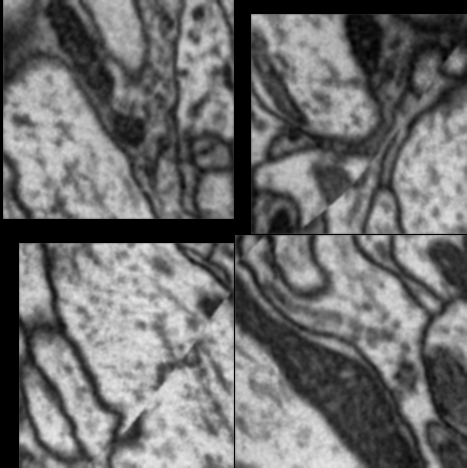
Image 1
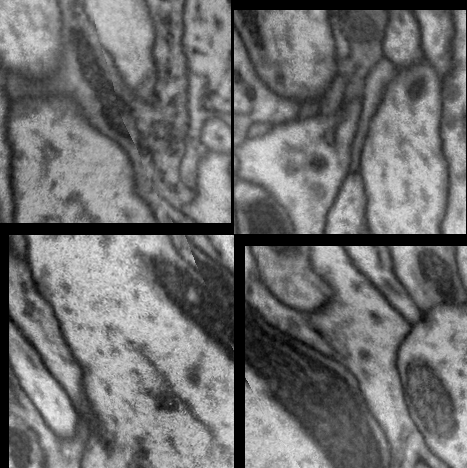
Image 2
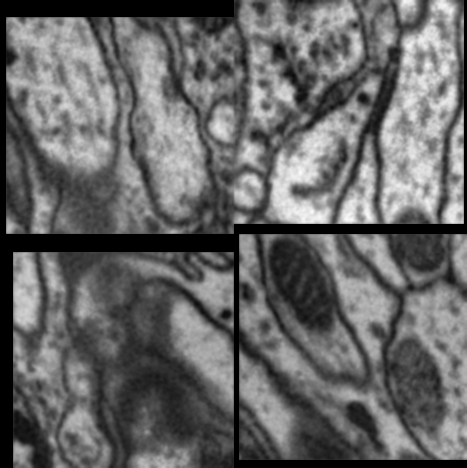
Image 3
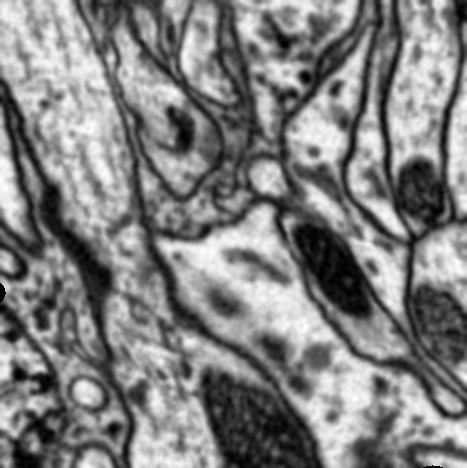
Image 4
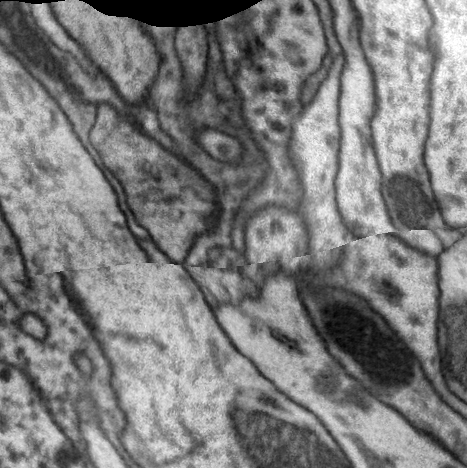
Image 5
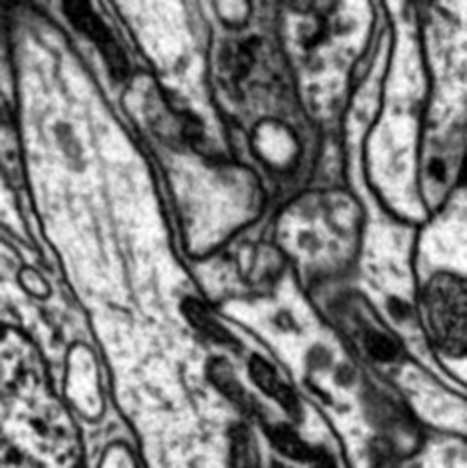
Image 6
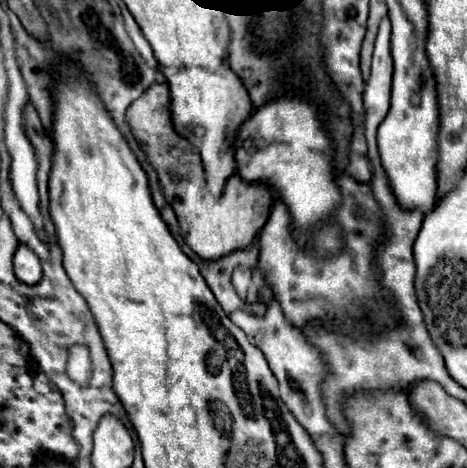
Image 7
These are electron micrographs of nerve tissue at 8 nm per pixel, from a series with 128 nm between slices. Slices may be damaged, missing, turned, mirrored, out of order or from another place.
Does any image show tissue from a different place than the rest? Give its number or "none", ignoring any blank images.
none

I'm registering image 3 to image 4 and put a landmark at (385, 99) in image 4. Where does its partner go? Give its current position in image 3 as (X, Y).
(383, 131)

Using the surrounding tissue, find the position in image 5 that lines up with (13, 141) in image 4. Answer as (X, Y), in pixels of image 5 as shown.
(0, 223)

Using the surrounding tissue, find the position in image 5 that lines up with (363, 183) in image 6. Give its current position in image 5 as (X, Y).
(338, 197)

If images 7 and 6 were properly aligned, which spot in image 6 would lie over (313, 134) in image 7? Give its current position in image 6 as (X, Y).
(305, 145)

